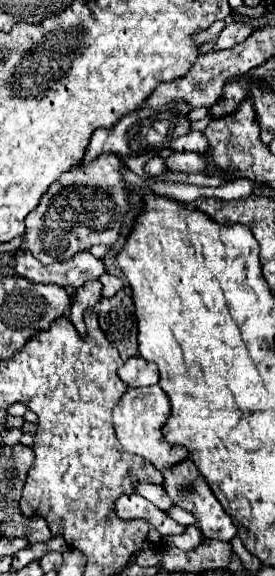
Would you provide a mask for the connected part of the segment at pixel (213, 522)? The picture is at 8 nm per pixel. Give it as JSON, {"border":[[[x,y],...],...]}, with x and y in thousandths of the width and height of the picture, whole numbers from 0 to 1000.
{"border":[[[669,799],[662,806],[640,806],[633,813],[618,813],[618,819],[596,819],[596,830],[604,830],[596,833],[596,851],[611,854],[611,861],[633,868],[640,878],[655,878],[676,889],[713,896],[713,903],[720,903],[713,913],[735,920],[735,927],[749,934],[785,934],[785,938],[836,941],[858,931],[858,913],[851,913],[844,899],[807,885],[807,878],[793,875],[793,868],[764,854],[764,844],[749,840],[749,833],[735,833],[720,816],[705,813],[698,799]]]}

